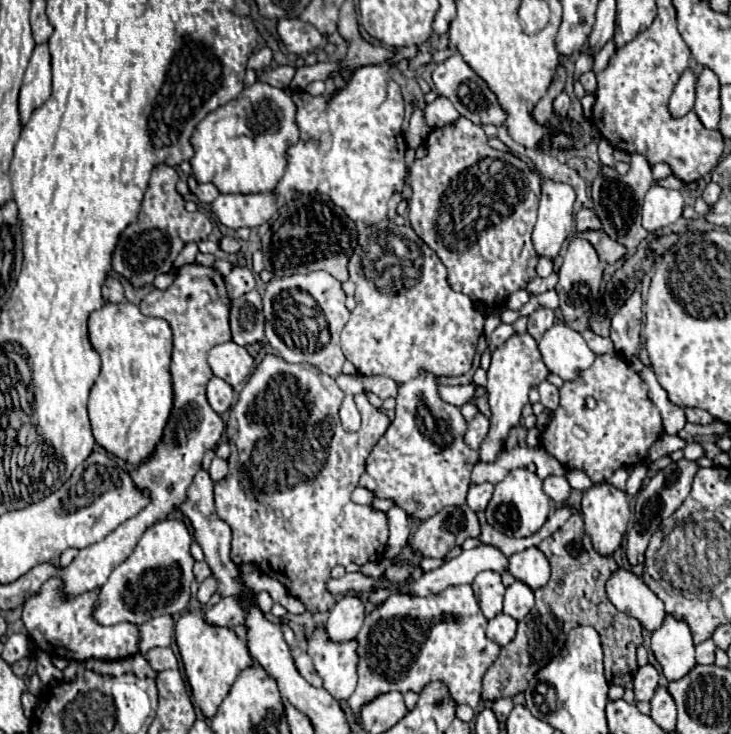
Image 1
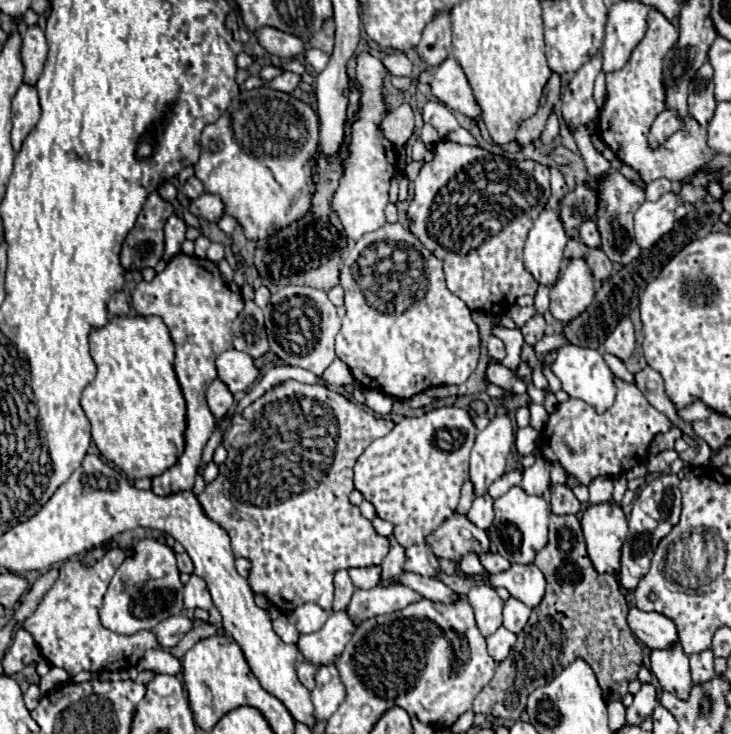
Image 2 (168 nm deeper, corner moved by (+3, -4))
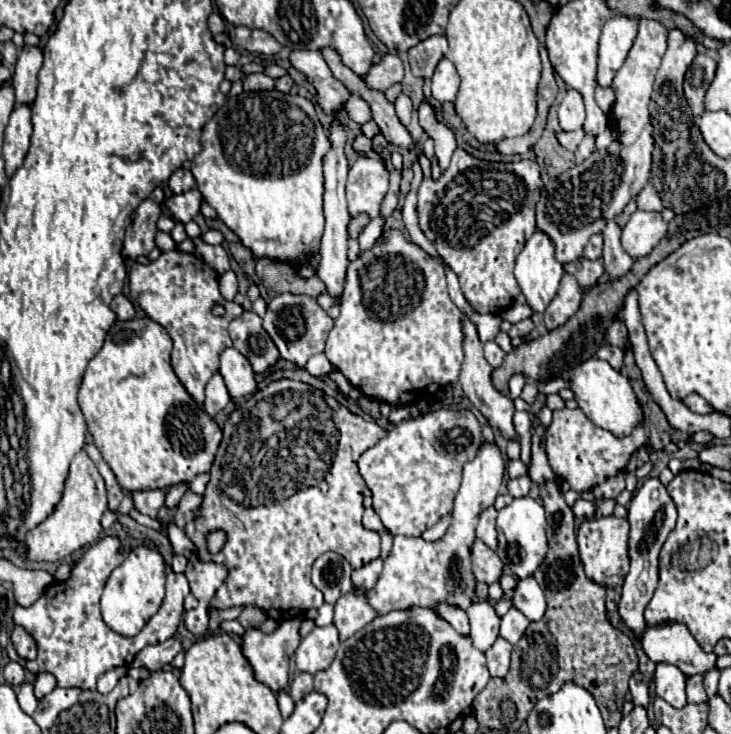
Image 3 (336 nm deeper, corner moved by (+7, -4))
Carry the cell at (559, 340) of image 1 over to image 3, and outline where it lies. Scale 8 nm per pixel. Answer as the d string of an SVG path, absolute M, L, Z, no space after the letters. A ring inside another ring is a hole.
M592 357L588 361L582 361L572 369L572 375L568 379L570 391L574 393L574 401L578 407L602 429L608 429L614 435L628 435L640 421L642 421L642 409L638 405L638 399L630 387L630 381L610 367L606 361Z

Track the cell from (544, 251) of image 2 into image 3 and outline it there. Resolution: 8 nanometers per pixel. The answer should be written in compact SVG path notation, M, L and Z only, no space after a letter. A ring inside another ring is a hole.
M536 229L534 235L526 241L524 249L520 251L520 255L516 257L516 279L518 279L518 285L522 289L522 293L526 295L526 301L528 305L536 311L536 313L544 313L544 309L548 307L548 303L554 299L556 291L558 291L558 285L560 285L560 277L564 273L562 265L556 261L556 247L552 243L552 239Z

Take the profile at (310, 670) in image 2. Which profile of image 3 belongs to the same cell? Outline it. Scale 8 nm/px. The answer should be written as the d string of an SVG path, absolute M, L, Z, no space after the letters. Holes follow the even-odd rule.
M296 673L290 685L290 697L294 701L300 701L304 695L308 695L314 689L314 675L310 673Z

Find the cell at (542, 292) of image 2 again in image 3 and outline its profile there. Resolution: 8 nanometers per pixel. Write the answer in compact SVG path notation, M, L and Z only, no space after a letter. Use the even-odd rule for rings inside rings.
M514 305L514 307L510 307L510 309L506 309L506 311L502 313L502 319L510 321L510 323L518 323L518 321L522 321L522 319L528 319L532 313L534 313L534 311L532 311L530 305Z

